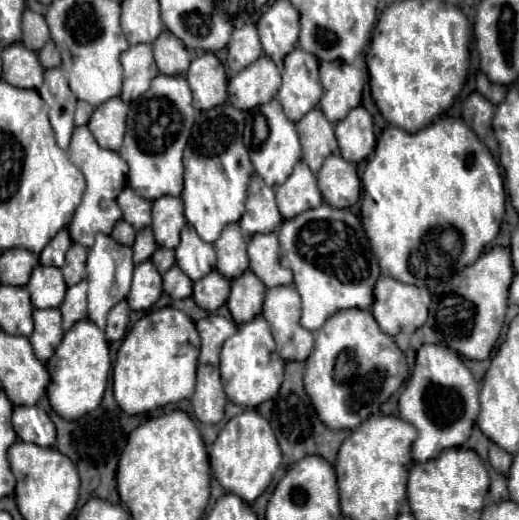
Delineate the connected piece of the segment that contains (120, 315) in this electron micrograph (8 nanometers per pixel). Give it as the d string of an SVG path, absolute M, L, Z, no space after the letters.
M122 300L118 302L110 312L108 312L108 326L106 326L106 340L114 342L114 340L122 340L128 328L128 302Z

